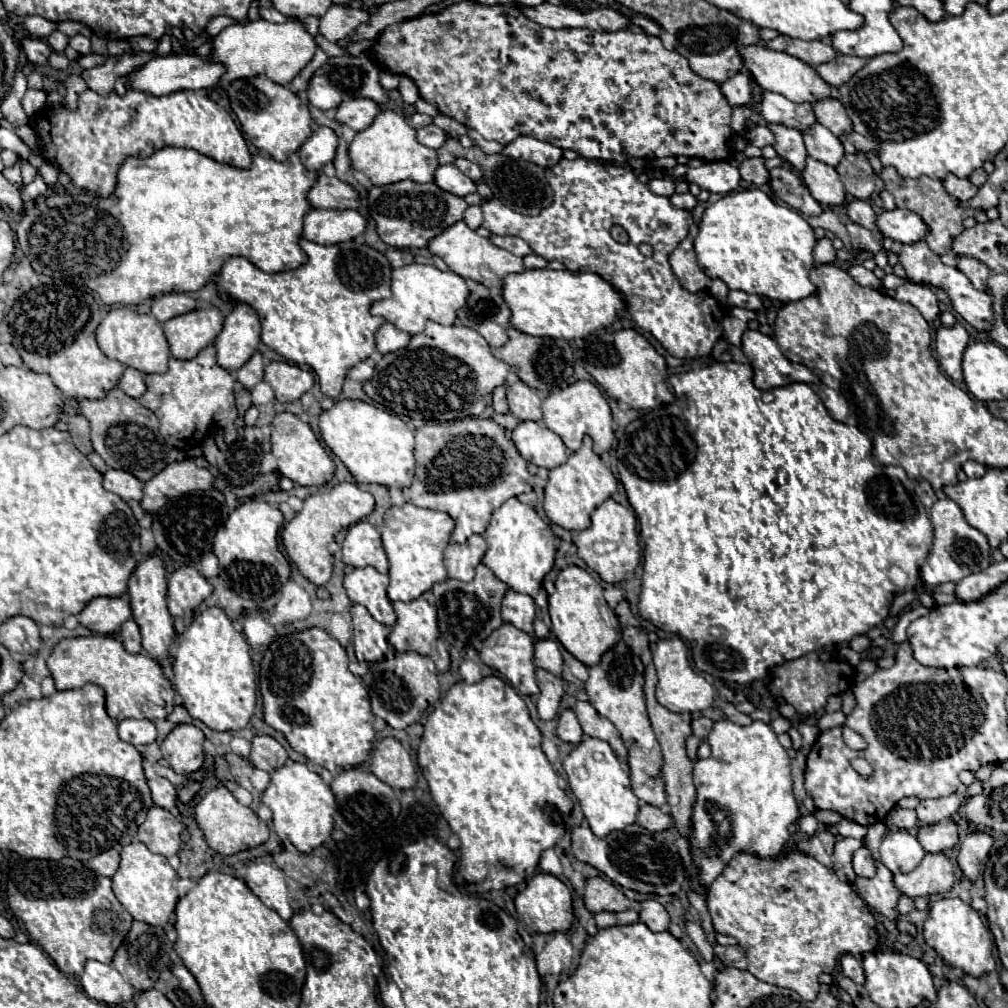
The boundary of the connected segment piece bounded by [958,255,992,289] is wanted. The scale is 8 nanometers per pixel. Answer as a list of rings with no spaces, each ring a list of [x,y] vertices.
[[[966,255],[958,259],[958,269],[972,281],[976,289],[986,289],[986,279],[992,275],[992,271],[982,261]]]

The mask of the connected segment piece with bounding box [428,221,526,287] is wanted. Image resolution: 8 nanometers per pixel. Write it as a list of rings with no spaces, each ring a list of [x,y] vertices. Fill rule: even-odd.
[[[454,223],[450,229],[446,229],[444,233],[440,233],[438,237],[434,237],[434,241],[430,241],[428,245],[430,253],[442,257],[446,261],[446,265],[458,273],[460,277],[466,279],[474,279],[486,287],[502,287],[502,281],[506,275],[510,273],[522,273],[526,271],[524,263],[520,257],[496,247],[490,243],[490,239],[480,237],[476,231],[472,231],[466,223]]]

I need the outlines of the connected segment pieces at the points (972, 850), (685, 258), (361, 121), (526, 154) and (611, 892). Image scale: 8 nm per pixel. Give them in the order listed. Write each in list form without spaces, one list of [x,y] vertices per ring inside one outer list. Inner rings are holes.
[[[972,831],[964,837],[964,841],[960,843],[960,851],[958,851],[958,865],[968,879],[974,881],[980,875],[982,865],[988,859],[992,843],[994,839],[986,831]]]
[[[698,225],[690,227],[688,237],[674,249],[674,253],[670,255],[670,265],[672,271],[676,273],[676,277],[680,279],[682,287],[688,289],[690,293],[702,291],[710,287],[710,277],[698,267],[696,263],[696,253],[694,253],[694,239],[698,235]]]
[[[350,99],[344,101],[336,113],[344,125],[350,125],[354,131],[362,131],[372,125],[374,117],[380,113],[380,105],[370,99]]]
[[[518,137],[518,141],[512,141],[504,147],[504,155],[522,157],[542,167],[554,167],[562,159],[562,149],[534,137]]]
[[[592,877],[586,883],[584,903],[590,913],[600,911],[626,911],[632,907],[630,899],[608,879]]]

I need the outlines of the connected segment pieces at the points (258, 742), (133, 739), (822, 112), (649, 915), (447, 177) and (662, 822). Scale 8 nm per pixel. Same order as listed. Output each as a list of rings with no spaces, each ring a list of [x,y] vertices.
[[[254,737],[250,763],[262,771],[276,771],[288,761],[288,753],[274,737]]]
[[[124,719],[118,723],[118,735],[126,743],[142,747],[156,741],[156,727],[148,719]]]
[[[824,99],[814,103],[814,113],[820,125],[830,129],[838,139],[852,133],[852,121],[844,109],[844,105],[838,99]]]
[[[646,899],[640,903],[640,921],[652,931],[666,931],[670,925],[670,915],[658,901]]]
[[[440,165],[434,181],[440,189],[446,189],[448,193],[454,193],[458,197],[466,197],[468,193],[476,191],[476,183],[466,177],[456,165]]]
[[[646,803],[640,805],[636,823],[642,825],[644,829],[650,829],[652,833],[654,833],[654,831],[664,831],[664,829],[668,829],[668,827],[674,825],[672,815],[664,813],[662,809],[658,809],[658,807],[654,807],[654,805],[646,805]]]

